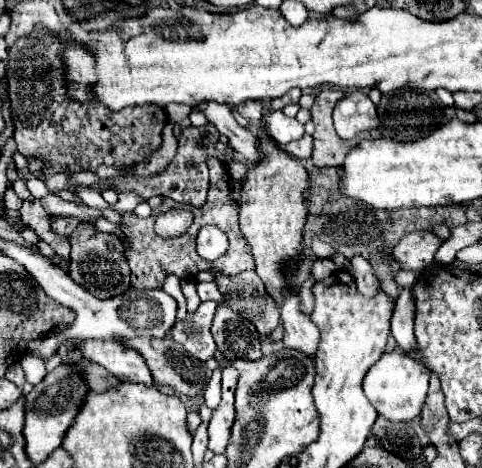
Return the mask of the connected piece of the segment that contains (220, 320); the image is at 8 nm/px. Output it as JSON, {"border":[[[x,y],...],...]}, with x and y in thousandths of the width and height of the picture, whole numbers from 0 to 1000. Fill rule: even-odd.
{"border":[[[467,652],[450,656],[438,712],[467,771],[533,771],[541,763],[541,733],[529,694]]]}

